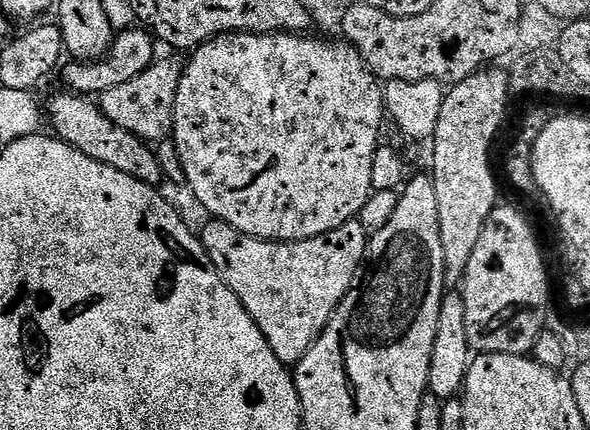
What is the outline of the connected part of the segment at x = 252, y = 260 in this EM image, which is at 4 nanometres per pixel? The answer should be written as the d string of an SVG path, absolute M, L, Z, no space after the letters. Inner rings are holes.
M216 218L208 221L205 232L200 233L201 243L209 252L214 264L223 269L223 275L231 290L243 302L243 306L251 314L251 318L259 326L259 330L267 338L271 350L287 366L301 363L322 332L330 327L333 311L341 304L341 299L349 292L357 271L361 268L361 259L365 256L365 247L371 244L370 237L365 237L365 228L360 219L354 218L343 226L325 233L324 236L310 240L260 240L254 236L243 234L243 230L235 230L227 222Z

